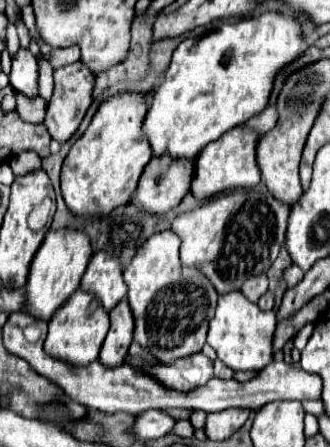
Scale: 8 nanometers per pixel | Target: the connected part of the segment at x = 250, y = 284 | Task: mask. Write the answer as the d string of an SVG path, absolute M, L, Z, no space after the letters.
M260 273L260 275L252 275L252 277L248 277L248 281L244 283L244 287L240 289L250 301L258 301L260 299L260 295L264 295L266 291L268 291L268 277L264 275L264 273Z

